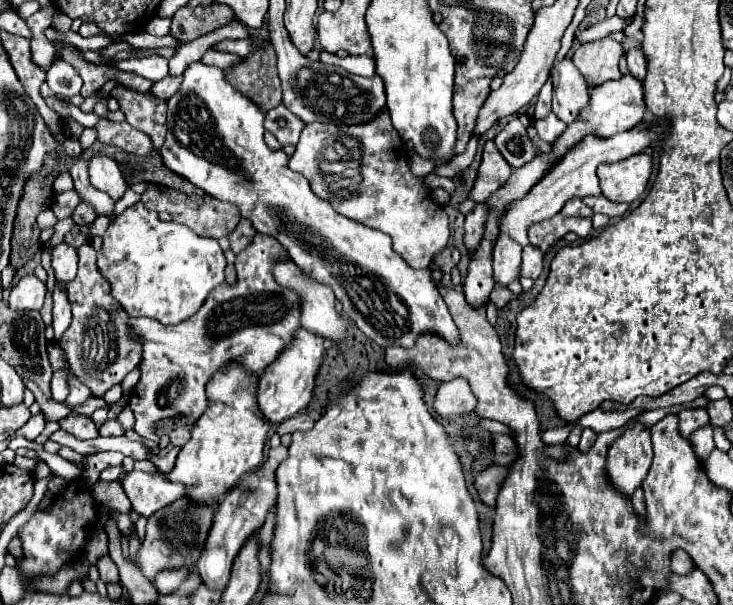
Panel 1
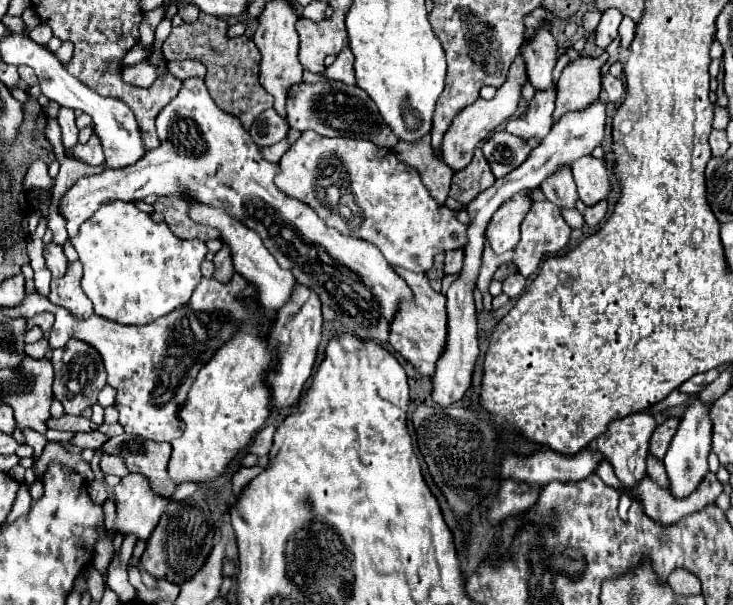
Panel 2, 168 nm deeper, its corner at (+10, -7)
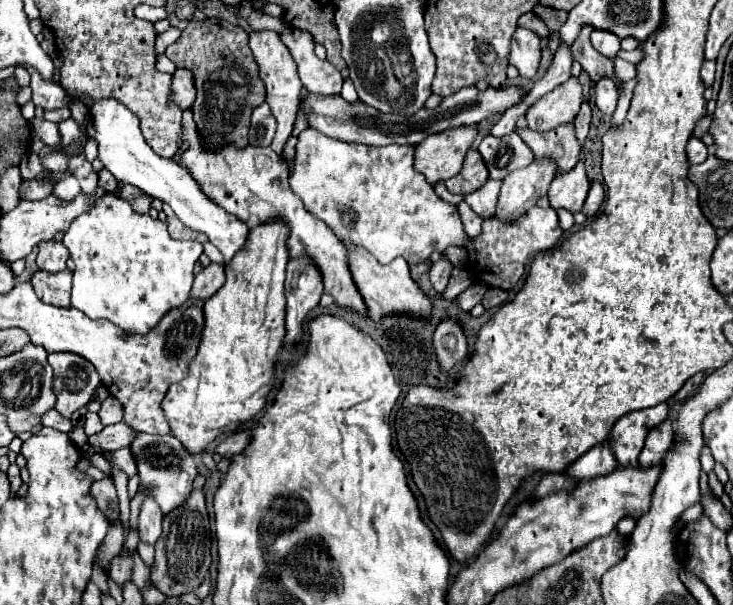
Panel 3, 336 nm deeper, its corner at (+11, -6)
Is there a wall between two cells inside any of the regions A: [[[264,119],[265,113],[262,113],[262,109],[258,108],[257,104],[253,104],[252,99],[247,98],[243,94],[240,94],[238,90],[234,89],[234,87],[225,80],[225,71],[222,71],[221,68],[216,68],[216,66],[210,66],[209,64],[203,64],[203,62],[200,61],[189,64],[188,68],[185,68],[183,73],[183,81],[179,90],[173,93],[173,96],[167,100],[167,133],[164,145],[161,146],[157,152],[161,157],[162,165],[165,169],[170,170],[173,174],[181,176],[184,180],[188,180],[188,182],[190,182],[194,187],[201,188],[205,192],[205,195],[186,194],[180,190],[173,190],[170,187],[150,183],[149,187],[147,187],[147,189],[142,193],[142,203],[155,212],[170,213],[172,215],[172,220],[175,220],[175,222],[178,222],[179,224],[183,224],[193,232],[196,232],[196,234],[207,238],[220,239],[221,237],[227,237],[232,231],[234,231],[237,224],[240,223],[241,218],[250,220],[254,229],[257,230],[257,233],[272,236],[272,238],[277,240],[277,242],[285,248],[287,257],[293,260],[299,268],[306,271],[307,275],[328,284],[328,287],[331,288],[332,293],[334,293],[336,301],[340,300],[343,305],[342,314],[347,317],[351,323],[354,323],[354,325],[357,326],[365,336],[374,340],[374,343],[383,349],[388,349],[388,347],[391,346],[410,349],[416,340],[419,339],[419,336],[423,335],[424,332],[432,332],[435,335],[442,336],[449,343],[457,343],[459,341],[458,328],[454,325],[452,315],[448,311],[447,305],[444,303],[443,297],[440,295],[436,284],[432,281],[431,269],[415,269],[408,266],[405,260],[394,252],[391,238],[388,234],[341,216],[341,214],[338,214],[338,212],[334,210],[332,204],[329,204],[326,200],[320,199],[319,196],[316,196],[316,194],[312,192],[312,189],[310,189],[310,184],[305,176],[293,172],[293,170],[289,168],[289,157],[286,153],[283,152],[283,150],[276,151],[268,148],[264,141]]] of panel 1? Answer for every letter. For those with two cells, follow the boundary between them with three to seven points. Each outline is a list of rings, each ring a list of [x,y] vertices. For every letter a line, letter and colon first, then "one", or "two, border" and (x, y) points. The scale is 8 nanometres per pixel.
A: two, border (205, 195), (208, 194), (211, 197), (230, 202), (239, 211), (241, 217)

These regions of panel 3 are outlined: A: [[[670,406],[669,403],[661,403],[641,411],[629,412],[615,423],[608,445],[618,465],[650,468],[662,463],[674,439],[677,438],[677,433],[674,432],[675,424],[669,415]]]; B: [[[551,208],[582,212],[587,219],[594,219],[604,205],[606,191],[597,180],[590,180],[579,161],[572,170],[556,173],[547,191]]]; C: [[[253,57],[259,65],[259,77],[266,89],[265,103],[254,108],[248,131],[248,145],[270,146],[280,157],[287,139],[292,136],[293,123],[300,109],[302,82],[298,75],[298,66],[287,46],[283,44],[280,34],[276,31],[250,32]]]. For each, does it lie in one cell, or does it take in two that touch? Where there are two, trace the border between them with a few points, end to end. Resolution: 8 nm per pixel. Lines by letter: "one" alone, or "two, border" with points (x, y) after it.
A: two, border (669, 418), (658, 423), (645, 436), (637, 458), (639, 466)
B: two, border (590, 180), (585, 196), (580, 211)
C: two, border (266, 102), (276, 122), (275, 132), (270, 145)

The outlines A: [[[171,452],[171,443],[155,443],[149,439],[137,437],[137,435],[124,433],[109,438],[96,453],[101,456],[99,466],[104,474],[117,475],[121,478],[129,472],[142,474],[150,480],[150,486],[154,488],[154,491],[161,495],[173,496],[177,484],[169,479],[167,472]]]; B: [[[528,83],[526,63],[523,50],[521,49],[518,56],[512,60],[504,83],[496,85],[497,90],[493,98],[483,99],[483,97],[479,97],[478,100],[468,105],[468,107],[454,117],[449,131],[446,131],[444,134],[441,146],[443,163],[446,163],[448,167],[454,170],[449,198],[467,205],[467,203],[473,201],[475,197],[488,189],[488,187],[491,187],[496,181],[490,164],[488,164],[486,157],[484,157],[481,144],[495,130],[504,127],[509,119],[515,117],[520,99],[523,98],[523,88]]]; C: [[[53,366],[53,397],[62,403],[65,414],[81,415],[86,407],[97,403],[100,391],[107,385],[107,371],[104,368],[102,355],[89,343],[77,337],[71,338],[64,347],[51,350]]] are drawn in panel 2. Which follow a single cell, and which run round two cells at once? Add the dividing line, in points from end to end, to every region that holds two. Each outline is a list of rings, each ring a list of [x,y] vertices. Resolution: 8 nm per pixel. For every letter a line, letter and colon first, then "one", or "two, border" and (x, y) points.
A: two, border (100, 455), (107, 452), (116, 454), (129, 471)
B: two, border (480, 146), (472, 153), (469, 163), (454, 172)
C: one

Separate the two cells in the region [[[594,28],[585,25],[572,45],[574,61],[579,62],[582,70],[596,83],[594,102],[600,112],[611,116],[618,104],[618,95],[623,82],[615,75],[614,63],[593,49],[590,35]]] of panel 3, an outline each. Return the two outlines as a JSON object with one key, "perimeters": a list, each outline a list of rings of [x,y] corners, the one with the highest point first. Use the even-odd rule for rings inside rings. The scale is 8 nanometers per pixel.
{"perimeters":[[[[585,25],[584,29],[581,29],[578,38],[572,45],[574,61],[581,64],[582,70],[591,78],[592,84],[600,82],[604,78],[611,79],[619,92],[624,83],[615,75],[613,61],[609,61],[609,59],[604,58],[601,53],[593,49],[590,40],[593,30],[594,28],[588,25]]],[[[604,78],[596,83],[594,102],[600,112],[611,116],[618,104],[619,92],[611,79]]]]}

